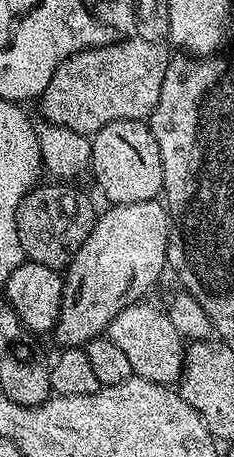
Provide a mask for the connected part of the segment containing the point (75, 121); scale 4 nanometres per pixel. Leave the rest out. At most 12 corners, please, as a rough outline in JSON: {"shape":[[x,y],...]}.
{"shape":[[136,38],[55,70],[44,119],[92,137],[152,117],[169,60]]}

